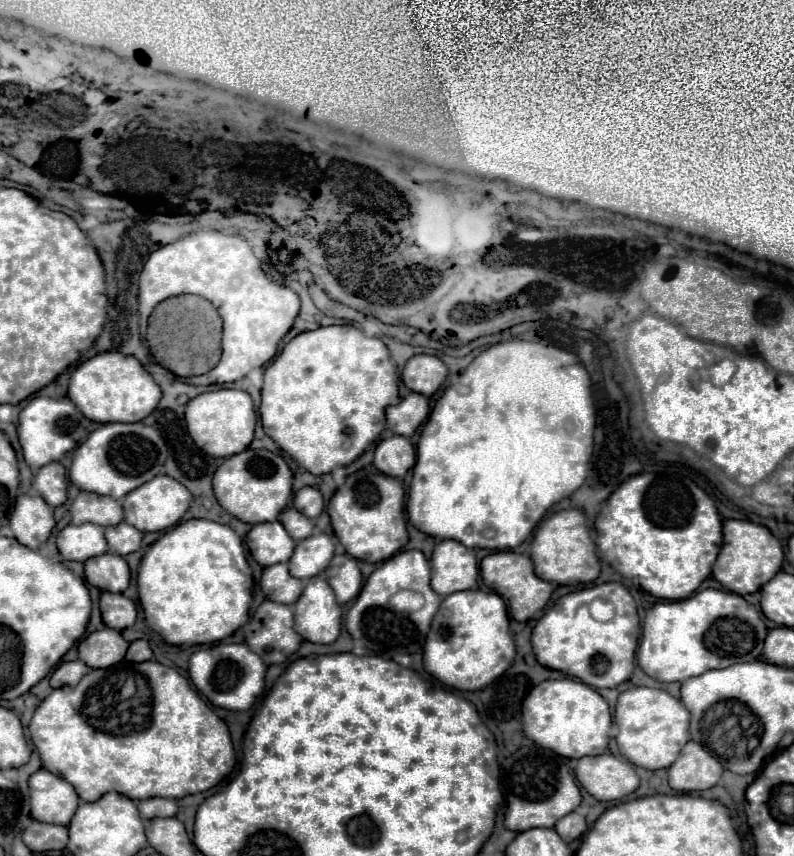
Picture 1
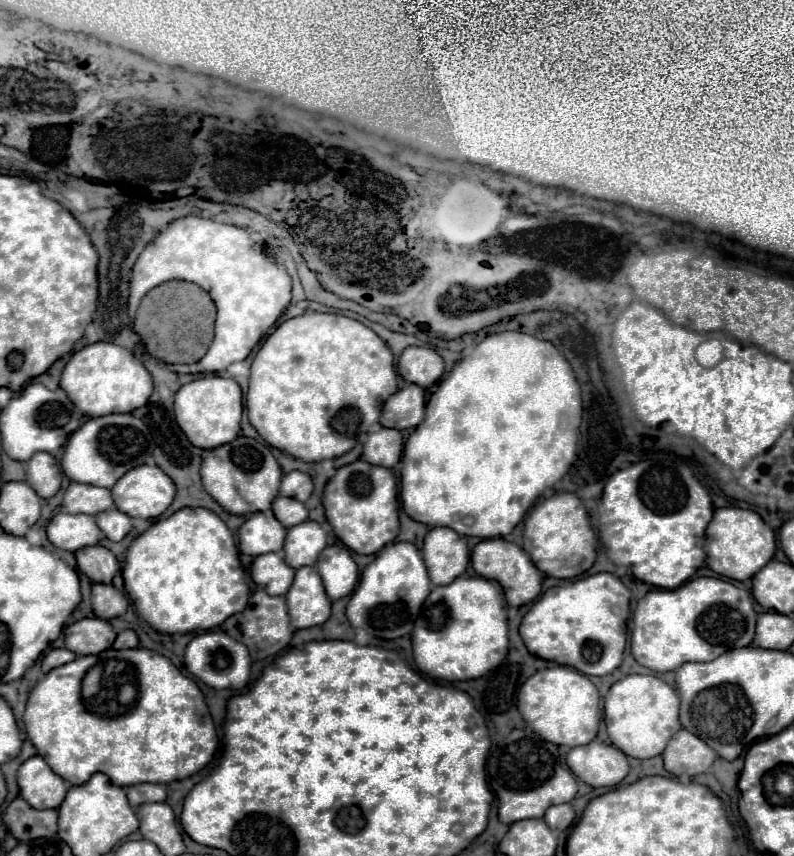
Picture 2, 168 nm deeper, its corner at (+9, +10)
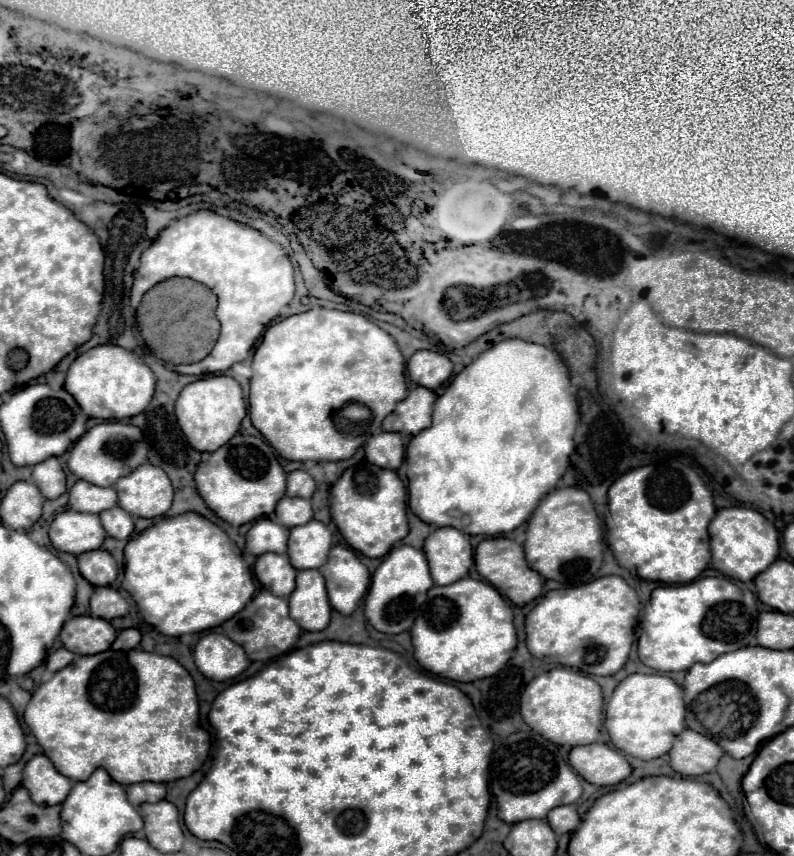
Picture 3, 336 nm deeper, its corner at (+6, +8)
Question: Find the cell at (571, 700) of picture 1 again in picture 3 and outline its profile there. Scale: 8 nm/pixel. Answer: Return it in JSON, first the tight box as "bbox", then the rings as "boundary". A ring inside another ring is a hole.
{"bbox":[520,666,604,746],"boundary":[[[564,666],[536,676],[520,698],[520,712],[524,722],[534,732],[540,732],[540,736],[558,746],[582,746],[596,742],[602,724],[602,706],[604,698],[600,686],[590,676]]]}

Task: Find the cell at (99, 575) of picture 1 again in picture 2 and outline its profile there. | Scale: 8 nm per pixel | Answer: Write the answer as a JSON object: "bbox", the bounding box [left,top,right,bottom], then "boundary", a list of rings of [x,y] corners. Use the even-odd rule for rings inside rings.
{"bbox":[75,546,119,584],"boundary":[[[87,546],[75,552],[77,558],[77,568],[91,578],[93,582],[101,582],[101,584],[111,584],[113,576],[119,570],[119,562],[117,558],[107,552],[107,548],[103,546]]]}

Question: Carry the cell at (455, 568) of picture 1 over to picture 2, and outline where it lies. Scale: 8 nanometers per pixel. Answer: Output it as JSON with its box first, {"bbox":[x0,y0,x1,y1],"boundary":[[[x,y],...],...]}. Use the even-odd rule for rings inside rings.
{"bbox":[423,528,469,586],"boundary":[[[431,528],[423,544],[423,560],[435,586],[461,576],[469,564],[467,540],[451,528]]]}

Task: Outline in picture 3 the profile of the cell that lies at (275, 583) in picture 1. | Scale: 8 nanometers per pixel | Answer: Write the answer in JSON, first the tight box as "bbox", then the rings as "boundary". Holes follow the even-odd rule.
{"bbox":[254,554,296,598],"boundary":[[[264,554],[256,560],[254,566],[254,574],[260,580],[260,584],[270,590],[274,596],[282,596],[288,598],[292,594],[294,588],[294,580],[296,580],[296,570],[292,568],[292,564],[288,564],[288,556],[286,554]]]}

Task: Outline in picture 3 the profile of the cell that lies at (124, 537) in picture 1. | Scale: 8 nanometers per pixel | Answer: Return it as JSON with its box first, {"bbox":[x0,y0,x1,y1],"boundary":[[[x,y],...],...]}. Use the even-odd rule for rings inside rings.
{"bbox":[100,506,134,540],"boundary":[[[114,506],[110,510],[100,512],[100,520],[102,520],[102,526],[104,526],[106,534],[116,538],[116,540],[128,538],[134,530],[132,516],[128,512],[124,512],[120,506]]]}

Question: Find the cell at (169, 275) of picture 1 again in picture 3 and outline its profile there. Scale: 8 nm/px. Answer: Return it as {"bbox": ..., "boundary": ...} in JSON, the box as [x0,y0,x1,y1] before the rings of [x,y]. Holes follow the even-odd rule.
{"bbox":[130,210,294,374],"boundary":[[[208,210],[184,216],[164,228],[160,236],[144,250],[140,266],[134,274],[130,294],[132,308],[138,308],[142,296],[162,280],[186,276],[210,286],[218,296],[216,318],[222,324],[216,348],[200,362],[188,366],[168,366],[182,374],[214,374],[224,372],[232,364],[250,356],[256,340],[264,334],[268,324],[280,316],[280,310],[294,298],[294,274],[288,254],[280,244],[262,236],[254,228],[238,226],[234,220],[218,216]]]}

